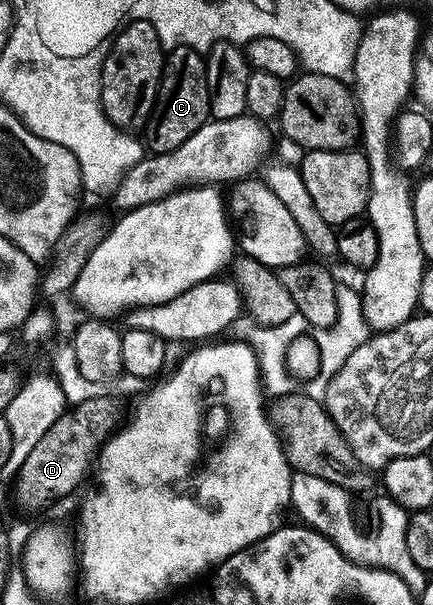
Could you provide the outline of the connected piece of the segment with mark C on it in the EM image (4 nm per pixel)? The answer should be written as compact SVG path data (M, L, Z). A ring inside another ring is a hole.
M193 48L170 49L163 65L155 109L145 129L145 134L153 134L153 138L145 138L145 142L159 142L159 153L172 152L177 146L189 142L189 138L193 138L193 134L197 134L197 130L210 119L211 95L204 53Z

